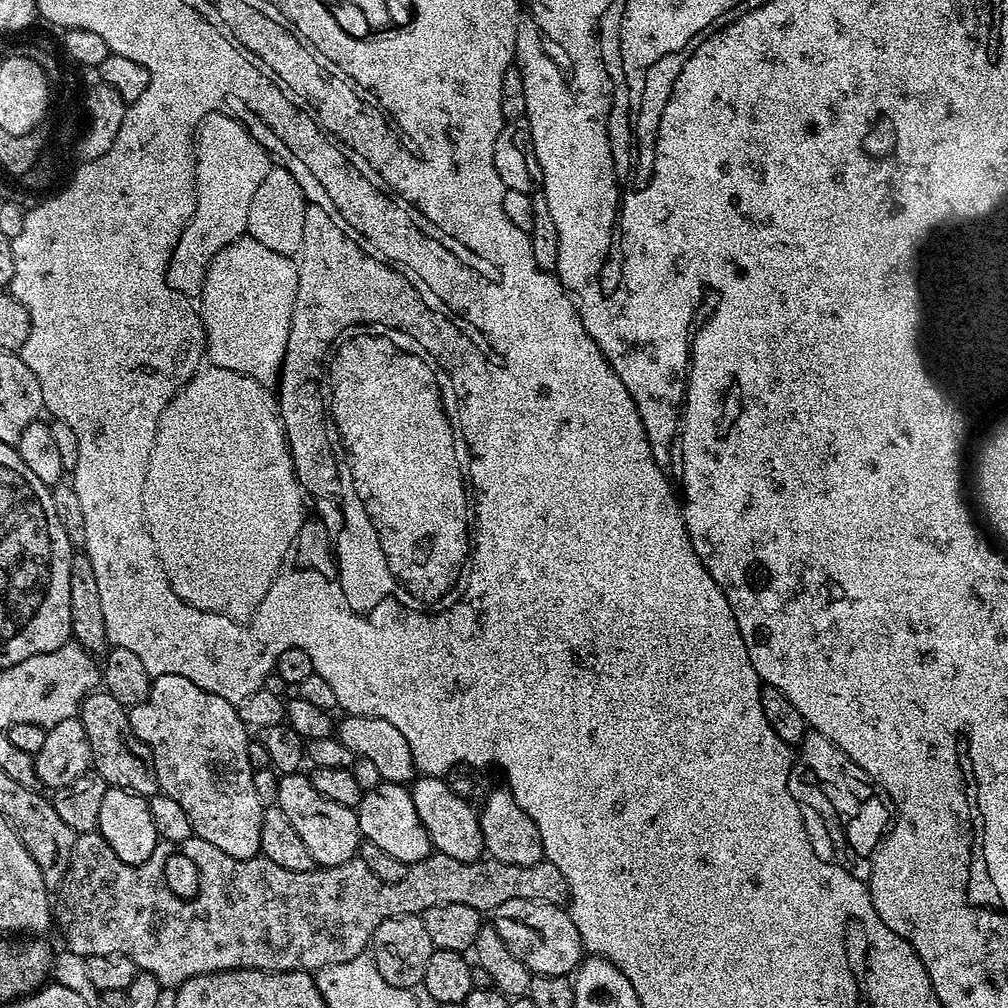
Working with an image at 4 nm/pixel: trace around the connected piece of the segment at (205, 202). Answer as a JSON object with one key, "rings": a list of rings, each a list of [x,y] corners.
{"rings":[[[223,112],[204,117],[194,137],[192,216],[184,225],[178,246],[171,252],[167,274],[170,287],[189,298],[199,297],[212,259],[247,233],[250,202],[273,167],[273,157],[236,117]]]}

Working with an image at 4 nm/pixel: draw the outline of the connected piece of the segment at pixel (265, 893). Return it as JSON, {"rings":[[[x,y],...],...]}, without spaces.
{"rings":[[[99,830],[79,833],[74,842],[74,850],[70,854],[68,869],[58,889],[60,897],[57,900],[55,897],[54,900],[54,924],[55,927],[60,927],[60,932],[64,935],[65,942],[68,943],[65,944],[67,951],[83,957],[93,956],[94,954],[126,954],[126,958],[130,958],[130,962],[134,962],[139,971],[154,974],[154,978],[158,978],[161,989],[175,990],[180,987],[182,982],[186,982],[192,976],[201,976],[211,972],[225,972],[235,968],[257,968],[263,972],[299,972],[301,970],[325,968],[338,962],[350,962],[350,958],[365,955],[366,949],[372,943],[374,930],[378,930],[378,926],[382,926],[382,922],[386,918],[414,916],[430,910],[430,906],[446,906],[446,902],[459,902],[461,906],[474,906],[474,910],[478,910],[482,914],[491,914],[495,912],[498,906],[502,906],[502,902],[510,902],[514,898],[559,905],[563,905],[568,898],[568,883],[566,878],[562,878],[562,870],[558,870],[558,866],[554,866],[547,858],[538,861],[534,866],[510,866],[506,862],[498,862],[491,858],[481,858],[474,862],[458,862],[458,858],[450,858],[450,854],[433,851],[432,855],[422,858],[417,864],[411,865],[406,878],[402,878],[402,882],[387,884],[382,882],[378,878],[378,874],[374,874],[374,870],[370,870],[370,866],[366,866],[366,862],[359,858],[347,860],[338,866],[330,866],[329,868],[317,866],[310,872],[299,872],[298,870],[286,870],[286,866],[277,866],[261,855],[239,860],[222,850],[218,850],[218,846],[214,846],[214,842],[206,842],[201,836],[194,834],[178,846],[178,851],[186,854],[190,858],[190,862],[194,862],[194,866],[198,866],[200,885],[196,896],[190,900],[183,900],[175,896],[170,890],[170,886],[166,886],[164,881],[166,858],[172,855],[173,851],[173,845],[160,842],[157,843],[154,854],[150,854],[150,858],[146,858],[146,862],[127,864],[122,862],[122,858],[118,858],[118,854],[114,854],[114,850],[110,850],[106,838],[102,838]]]}

